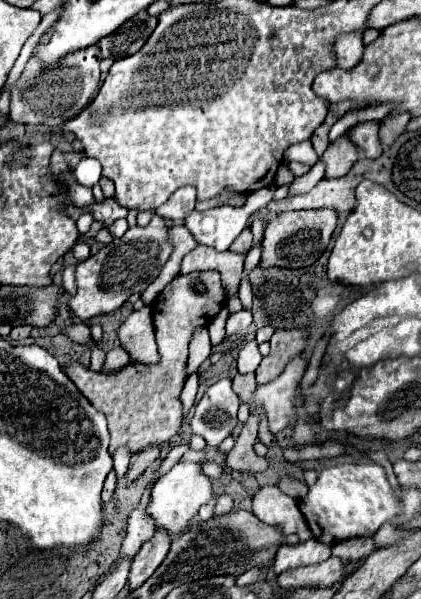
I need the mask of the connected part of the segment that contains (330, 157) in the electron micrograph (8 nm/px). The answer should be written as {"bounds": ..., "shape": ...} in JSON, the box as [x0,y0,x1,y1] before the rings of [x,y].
{"bounds":[320,134,358,178],"shape":[[[344,134],[340,140],[336,140],[334,144],[328,146],[328,150],[320,156],[320,160],[326,164],[324,170],[324,178],[340,178],[344,176],[352,164],[358,160],[356,154],[356,146],[348,140],[348,136]]]}

